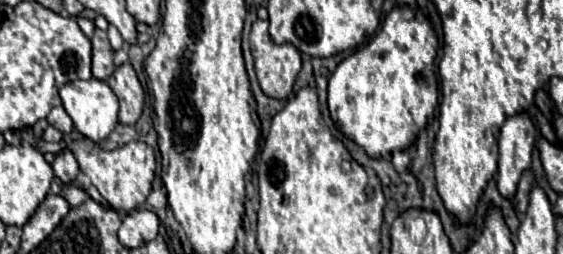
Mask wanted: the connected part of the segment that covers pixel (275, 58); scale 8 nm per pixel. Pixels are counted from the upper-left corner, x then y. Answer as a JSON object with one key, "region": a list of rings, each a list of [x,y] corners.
{"region":[[[256,20],[252,24],[250,44],[262,92],[270,98],[284,100],[292,92],[296,76],[302,68],[300,52],[292,44],[272,44],[266,20]]]}

